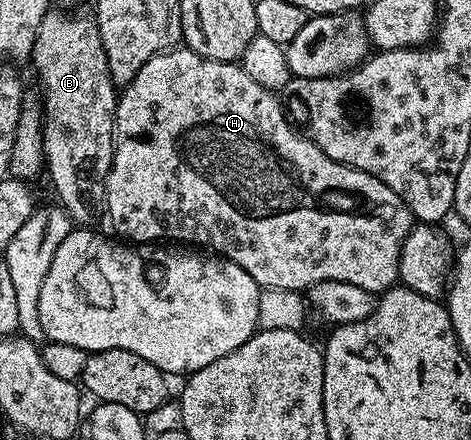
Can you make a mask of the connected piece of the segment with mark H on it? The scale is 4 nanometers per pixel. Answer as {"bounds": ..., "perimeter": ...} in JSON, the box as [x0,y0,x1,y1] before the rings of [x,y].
{"bounds":[104,45,416,293],"perimeter":[[[185,45],[152,56],[144,67],[136,73],[136,77],[132,77],[130,84],[121,88],[118,96],[118,107],[114,111],[114,152],[112,153],[110,172],[106,178],[106,206],[104,208],[105,218],[110,218],[110,223],[114,226],[115,232],[113,231],[113,234],[134,245],[150,245],[155,241],[166,241],[162,239],[179,239],[182,243],[207,243],[211,247],[207,247],[211,252],[217,253],[221,258],[231,259],[233,263],[240,265],[240,269],[248,272],[257,281],[259,288],[262,289],[284,289],[285,291],[302,293],[311,287],[315,287],[320,281],[344,281],[348,285],[360,285],[360,289],[371,293],[387,291],[389,287],[393,287],[399,282],[398,255],[401,253],[401,245],[409,234],[410,228],[416,223],[413,213],[408,209],[408,205],[404,205],[404,201],[400,197],[396,197],[396,193],[392,193],[392,189],[388,189],[388,185],[384,185],[384,181],[380,181],[355,167],[332,161],[332,157],[325,155],[314,144],[313,139],[307,137],[303,132],[302,136],[300,132],[294,131],[293,125],[286,120],[286,115],[282,112],[281,105],[278,104],[278,97],[275,92],[269,91],[267,87],[256,85],[256,81],[252,81],[252,77],[248,77],[248,73],[244,73],[244,69],[238,63],[221,63],[211,59],[201,59],[195,51],[191,51]]]}

